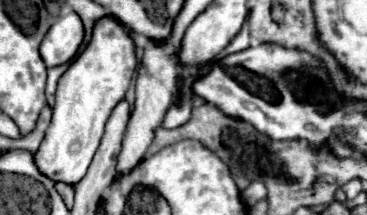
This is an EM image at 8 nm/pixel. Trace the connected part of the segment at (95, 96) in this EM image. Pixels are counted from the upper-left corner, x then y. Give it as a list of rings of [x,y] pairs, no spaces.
[[[114,18],[98,20],[92,42],[58,80],[50,126],[40,148],[34,152],[36,168],[40,168],[44,176],[52,182],[64,182],[68,186],[78,184],[86,176],[92,156],[104,136],[106,120],[110,118],[114,106],[124,98],[136,66],[136,46],[132,36],[128,36],[122,24]]]

